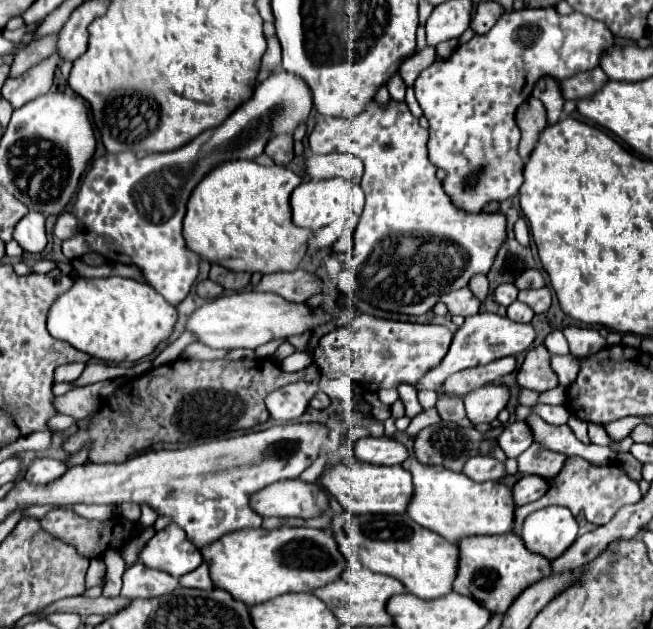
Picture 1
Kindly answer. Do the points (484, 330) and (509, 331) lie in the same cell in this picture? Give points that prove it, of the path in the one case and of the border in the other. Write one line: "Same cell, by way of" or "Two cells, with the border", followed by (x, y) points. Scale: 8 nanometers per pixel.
Same cell, by way of (497, 334)

